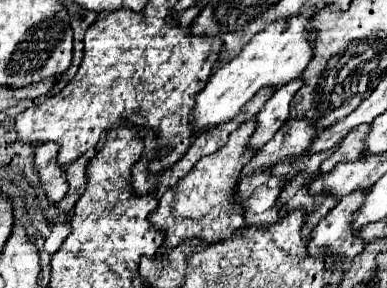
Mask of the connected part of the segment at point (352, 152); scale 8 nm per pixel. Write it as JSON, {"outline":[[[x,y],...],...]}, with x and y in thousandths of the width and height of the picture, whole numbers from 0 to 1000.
{"outline":[[[925,434],[915,441],[879,497],[873,497],[873,524],[858,531],[827,580],[827,601],[858,594],[879,559],[915,559],[925,545],[941,538],[941,476],[956,462],[956,434]]]}

